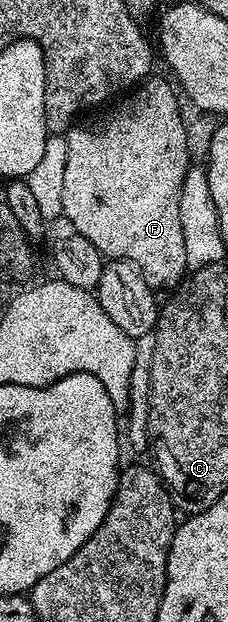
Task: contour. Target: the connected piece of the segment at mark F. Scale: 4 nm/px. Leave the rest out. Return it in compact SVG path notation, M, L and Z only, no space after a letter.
M149 78L131 94L125 95L121 99L125 100L113 112L106 113L100 124L88 124L85 128L73 126L66 133L68 149L63 175L63 219L72 223L71 231L75 235L94 242L105 258L133 264L153 290L175 289L189 271L186 242L182 242L182 218L178 214L178 198L190 163L188 128L180 113L181 97L169 84Z

